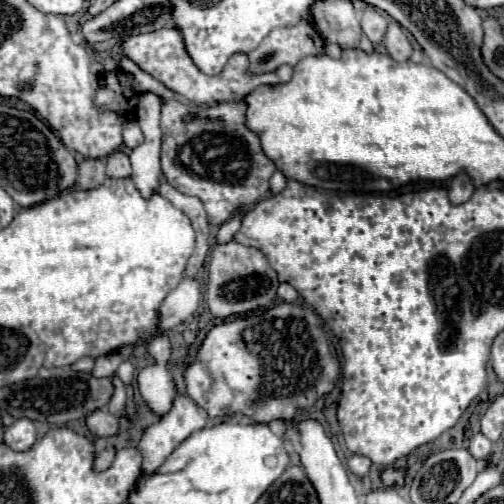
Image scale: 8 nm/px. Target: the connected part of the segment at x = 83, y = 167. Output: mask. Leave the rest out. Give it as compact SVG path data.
M85 158L79 162L79 180L75 184L77 190L91 190L105 182L105 160L103 158Z

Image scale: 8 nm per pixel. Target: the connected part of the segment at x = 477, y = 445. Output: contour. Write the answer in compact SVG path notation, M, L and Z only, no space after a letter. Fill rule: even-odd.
M481 432L471 438L469 452L471 452L477 460L483 460L485 456L489 456L489 454L491 454L491 448L493 448L493 442L491 442L487 436L483 436Z

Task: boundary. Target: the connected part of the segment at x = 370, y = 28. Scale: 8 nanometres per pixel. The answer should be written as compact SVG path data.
M367 8L361 16L361 28L363 32L369 36L369 40L377 46L383 36L385 36L385 30L387 30L387 18L383 16L381 10L377 8Z

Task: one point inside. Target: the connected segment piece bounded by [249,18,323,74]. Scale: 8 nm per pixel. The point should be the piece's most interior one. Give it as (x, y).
(288, 45)

